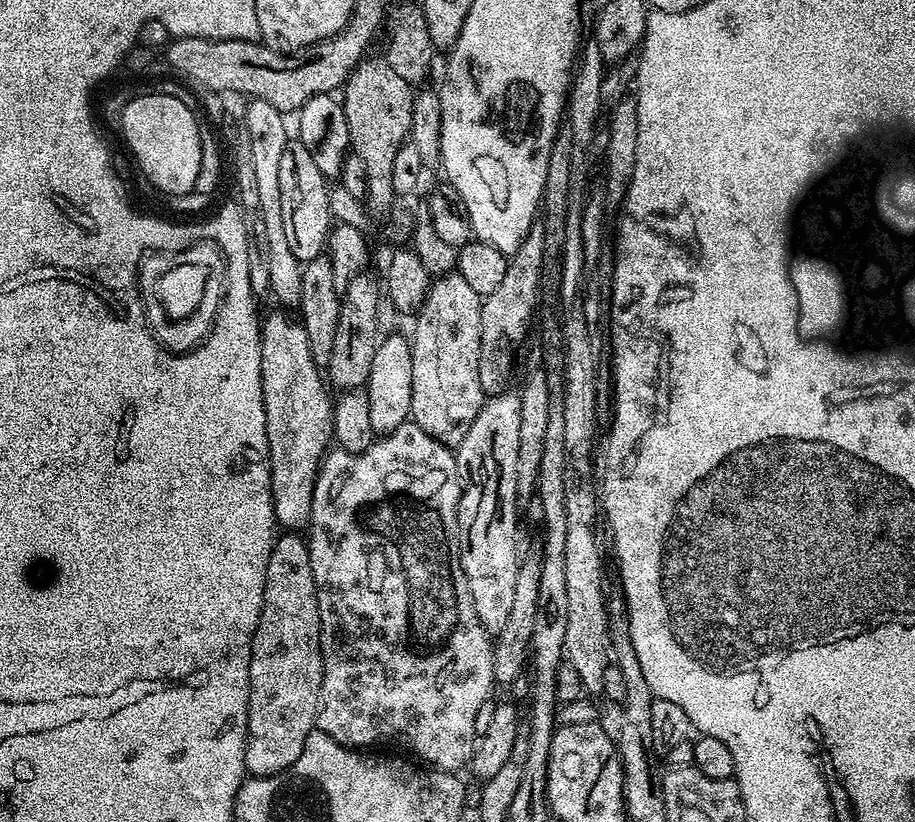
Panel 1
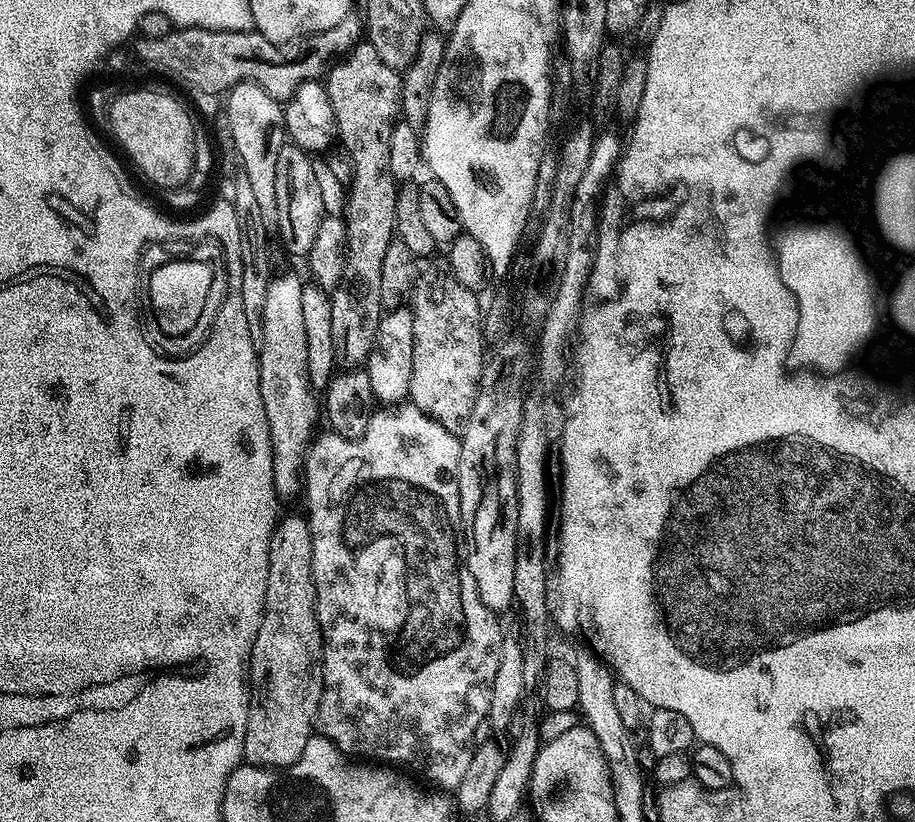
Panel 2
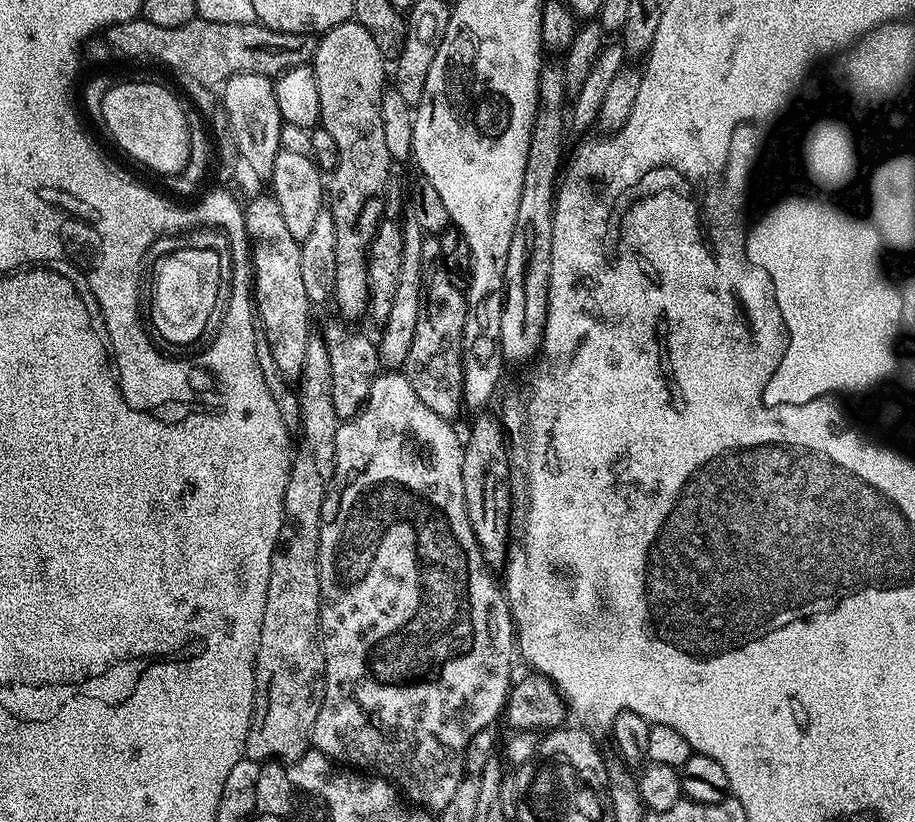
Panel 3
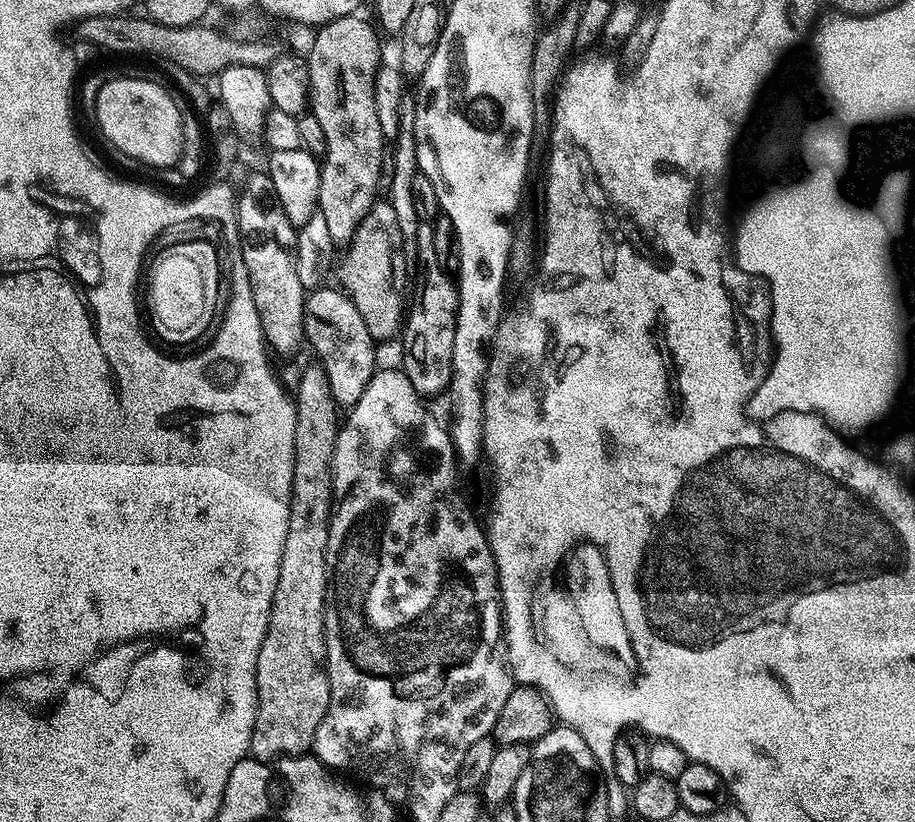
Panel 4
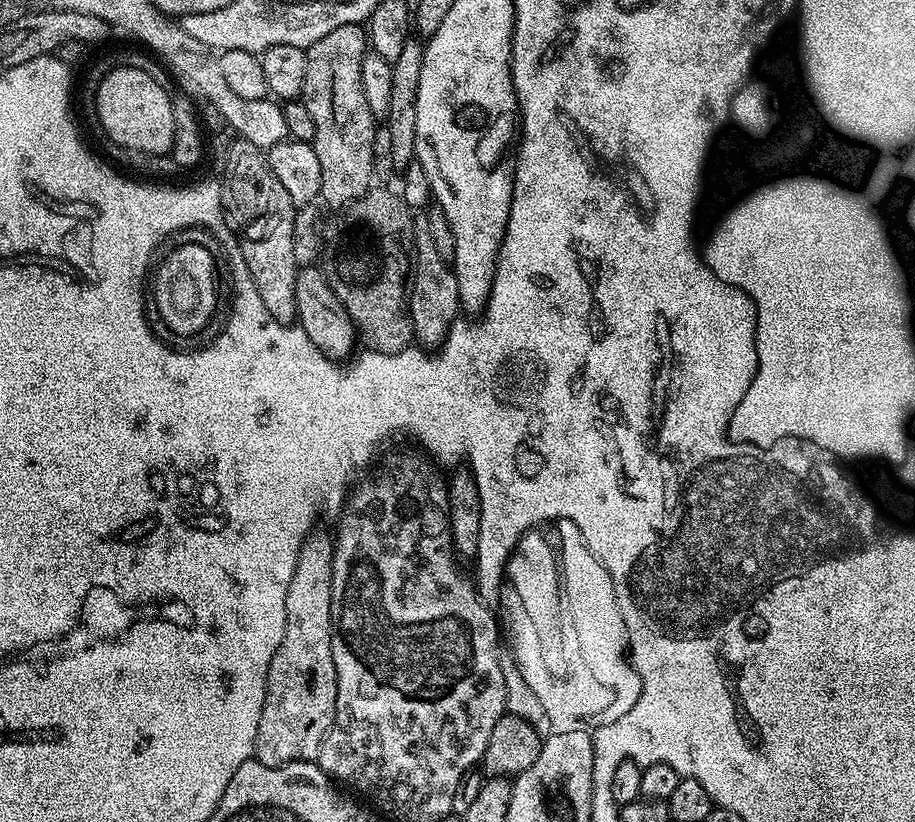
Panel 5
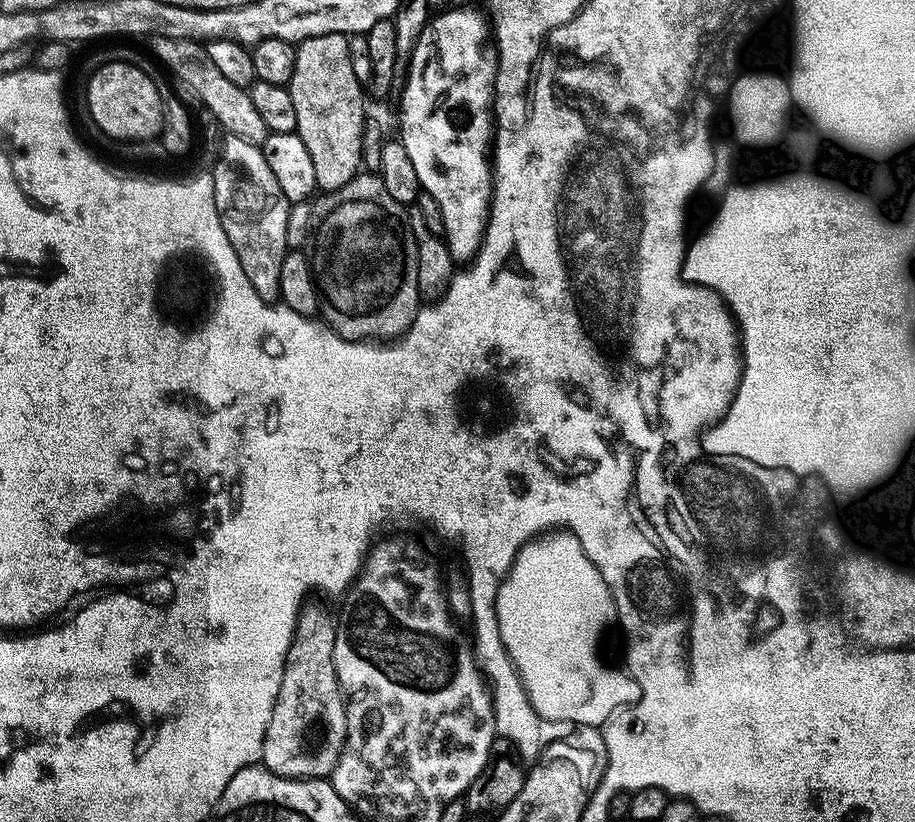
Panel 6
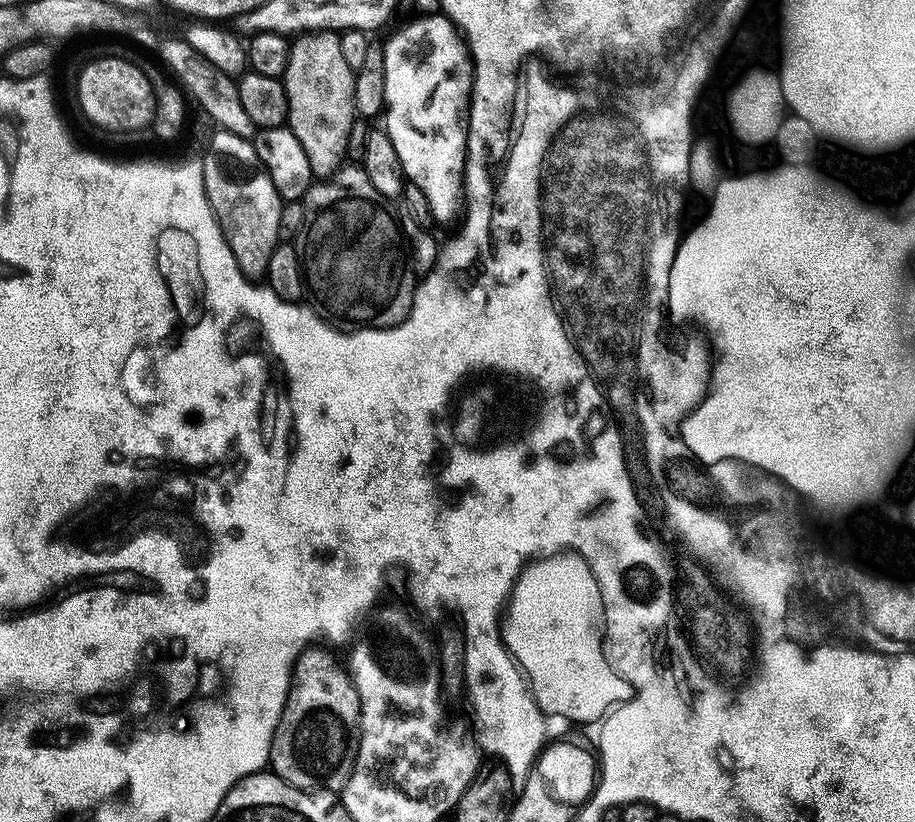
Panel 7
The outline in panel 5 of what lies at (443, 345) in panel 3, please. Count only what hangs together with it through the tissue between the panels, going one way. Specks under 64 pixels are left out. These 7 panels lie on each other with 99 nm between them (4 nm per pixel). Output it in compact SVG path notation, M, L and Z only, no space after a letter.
M416 214L412 218L412 255L414 263L410 277L408 313L412 319L412 334L417 345L435 350L448 337L450 326L461 315L458 278L455 267L438 254L434 237L430 234L427 215Z

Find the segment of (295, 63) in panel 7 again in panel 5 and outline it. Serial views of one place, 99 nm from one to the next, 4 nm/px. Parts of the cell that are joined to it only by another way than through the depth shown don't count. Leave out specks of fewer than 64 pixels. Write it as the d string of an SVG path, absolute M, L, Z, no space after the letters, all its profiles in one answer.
M361 25L338 26L326 38L318 38L306 51L306 82L302 97L310 118L314 118L312 149L318 154L318 166L322 166L322 186L319 199L325 200L332 208L347 209L356 203L373 183L372 159L374 158L374 136L378 122L370 114L366 94L362 94L362 58L370 50L368 37Z

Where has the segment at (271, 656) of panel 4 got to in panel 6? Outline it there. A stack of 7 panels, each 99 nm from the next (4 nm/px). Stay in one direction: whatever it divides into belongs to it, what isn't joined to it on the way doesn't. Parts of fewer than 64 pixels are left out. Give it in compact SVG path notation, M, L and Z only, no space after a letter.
M305 603L300 610L300 617L296 619L296 629L292 635L292 645L286 654L286 663L284 663L284 673L282 674L282 686L278 690L278 698L274 702L274 710L270 714L270 726L266 726L266 738L262 746L262 764L269 772L286 776L289 780L319 780L321 778L331 777L334 766L340 757L340 751L344 749L344 739L346 738L346 697L340 690L340 683L334 670L334 642L336 641L336 620L320 604Z

